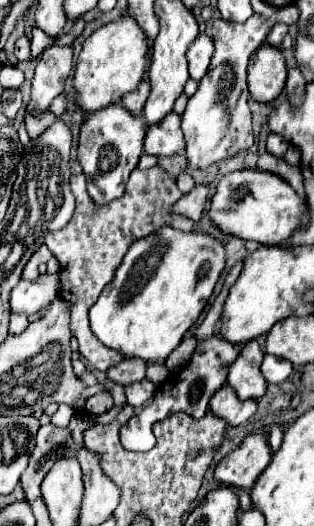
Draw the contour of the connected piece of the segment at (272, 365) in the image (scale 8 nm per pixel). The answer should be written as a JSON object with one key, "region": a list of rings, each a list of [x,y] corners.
{"region":[[[264,355],[262,375],[268,383],[282,383],[288,379],[290,373],[292,373],[292,363],[288,363],[286,359],[274,357],[274,355]]]}

